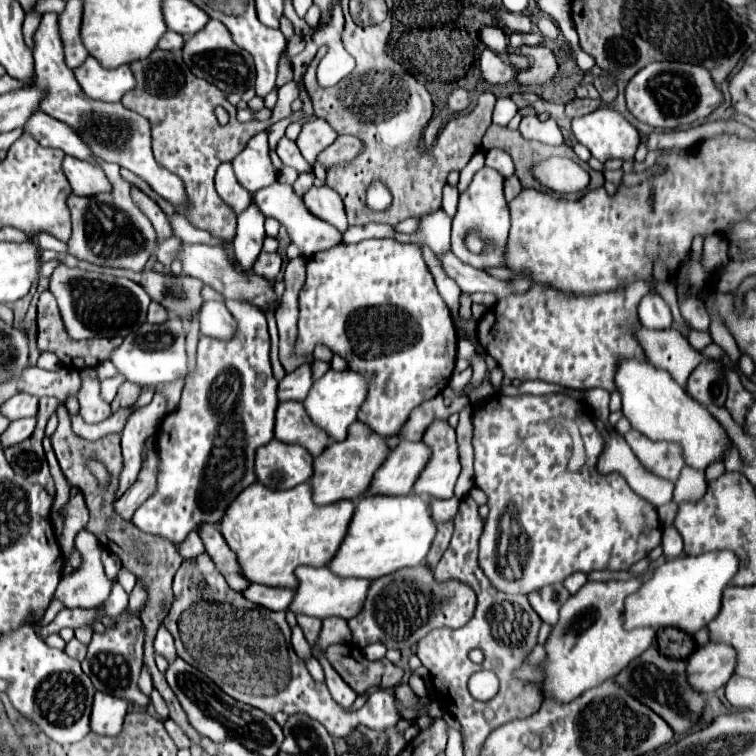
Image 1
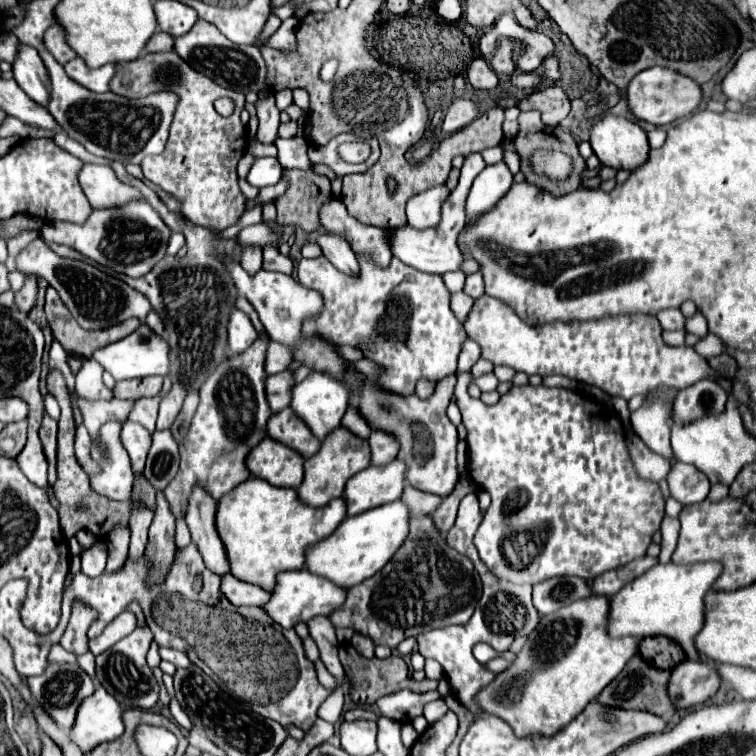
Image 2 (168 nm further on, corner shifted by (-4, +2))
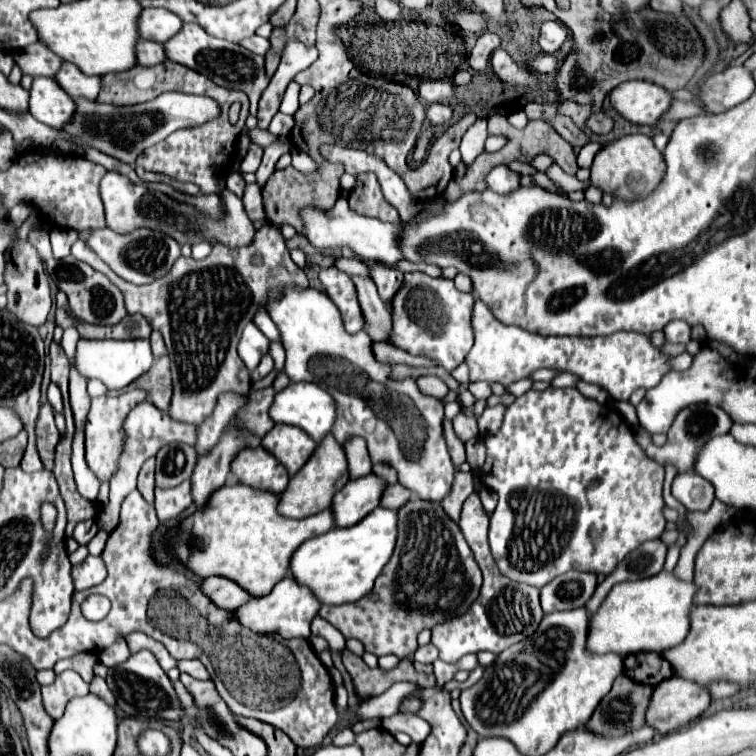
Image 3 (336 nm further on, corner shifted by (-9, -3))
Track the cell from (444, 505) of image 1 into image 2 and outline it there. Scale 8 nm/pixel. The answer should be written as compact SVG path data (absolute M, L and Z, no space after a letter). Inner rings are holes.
M412 486L404 488L404 496L400 500L406 500L406 504L412 508L412 516L432 516L442 504L440 496L416 490Z

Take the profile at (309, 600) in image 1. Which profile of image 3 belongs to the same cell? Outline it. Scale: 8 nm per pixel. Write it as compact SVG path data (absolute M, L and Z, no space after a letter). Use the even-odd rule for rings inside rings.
M283 577L269 595L255 597L255 599L243 603L241 609L235 609L235 617L241 627L251 629L261 635L279 635L283 639L293 639L293 637L307 639L311 635L311 631L309 631L311 619L317 615L319 607L321 607L321 603L313 597L313 593L309 589L305 589L291 577Z

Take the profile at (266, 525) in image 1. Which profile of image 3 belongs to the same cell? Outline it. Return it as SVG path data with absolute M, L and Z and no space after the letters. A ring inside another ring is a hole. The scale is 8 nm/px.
M241 483L223 485L193 515L167 527L163 535L165 549L199 579L211 575L227 577L251 597L263 597L287 575L289 559L303 541L333 529L333 513L329 509L305 519L289 519L277 513L277 503L279 497L275 493L255 491Z

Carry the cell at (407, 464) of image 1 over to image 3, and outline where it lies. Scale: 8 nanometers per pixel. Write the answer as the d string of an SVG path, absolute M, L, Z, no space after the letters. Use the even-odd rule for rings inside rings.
M365 475L355 481L347 481L347 485L333 495L331 511L335 527L349 527L369 515L375 507L379 507L379 499L385 487L385 479L377 475Z

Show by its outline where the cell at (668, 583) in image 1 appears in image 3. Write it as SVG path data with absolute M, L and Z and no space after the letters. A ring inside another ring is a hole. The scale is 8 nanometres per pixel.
M661 571L645 581L625 581L615 585L603 605L589 619L587 651L589 653L639 653L665 651L679 645L689 633L689 609L693 607L695 583L679 581L673 573Z

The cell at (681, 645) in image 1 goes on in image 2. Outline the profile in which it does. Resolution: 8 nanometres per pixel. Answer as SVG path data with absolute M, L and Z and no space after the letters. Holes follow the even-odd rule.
M648 636L640 642L640 654L648 664L656 664L656 668L676 668L684 658L684 650L678 642L666 636Z

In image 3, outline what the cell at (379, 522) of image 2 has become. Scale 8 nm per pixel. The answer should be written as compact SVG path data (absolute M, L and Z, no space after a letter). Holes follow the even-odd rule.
M375 507L365 519L355 523L353 527L345 529L331 529L329 533L323 533L321 537L305 541L297 553L293 553L293 559L289 561L291 577L299 583L311 589L311 593L321 601L321 605L341 605L341 603L353 603L369 589L373 589L373 583L381 569L387 565L393 547L397 539L397 515L391 509Z

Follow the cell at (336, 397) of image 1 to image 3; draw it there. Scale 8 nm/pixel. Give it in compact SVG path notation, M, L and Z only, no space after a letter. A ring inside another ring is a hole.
M289 383L283 391L275 393L275 399L269 407L269 417L275 423L287 423L301 427L315 443L319 443L333 427L335 421L335 401L329 397L327 391L323 391L315 383Z

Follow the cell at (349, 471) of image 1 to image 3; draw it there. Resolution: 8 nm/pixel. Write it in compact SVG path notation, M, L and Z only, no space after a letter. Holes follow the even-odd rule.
M327 435L317 447L315 453L309 457L309 461L303 465L303 469L299 469L291 479L287 489L279 495L279 505L277 511L283 517L291 517L291 519L301 519L301 517L309 517L313 513L321 513L325 509L331 507L331 499L333 495L349 481L347 475L347 459L345 459L345 451L343 447L335 441L333 435Z

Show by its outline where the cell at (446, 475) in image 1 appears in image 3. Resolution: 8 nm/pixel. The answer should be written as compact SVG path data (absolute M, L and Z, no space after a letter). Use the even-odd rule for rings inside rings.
M271 289L269 293L269 315L281 331L283 347L287 353L285 373L291 381L313 381L321 385L337 405L337 417L331 427L333 437L345 445L353 437L363 437L373 463L389 463L399 473L399 483L405 485L411 493L419 495L425 501L441 501L453 483L453 463L447 453L443 437L443 401L425 395L419 391L415 379L407 377L401 381L391 379L391 365L379 363L371 349L371 337L365 331L347 333L343 327L341 311L327 297L327 293L317 289Z

